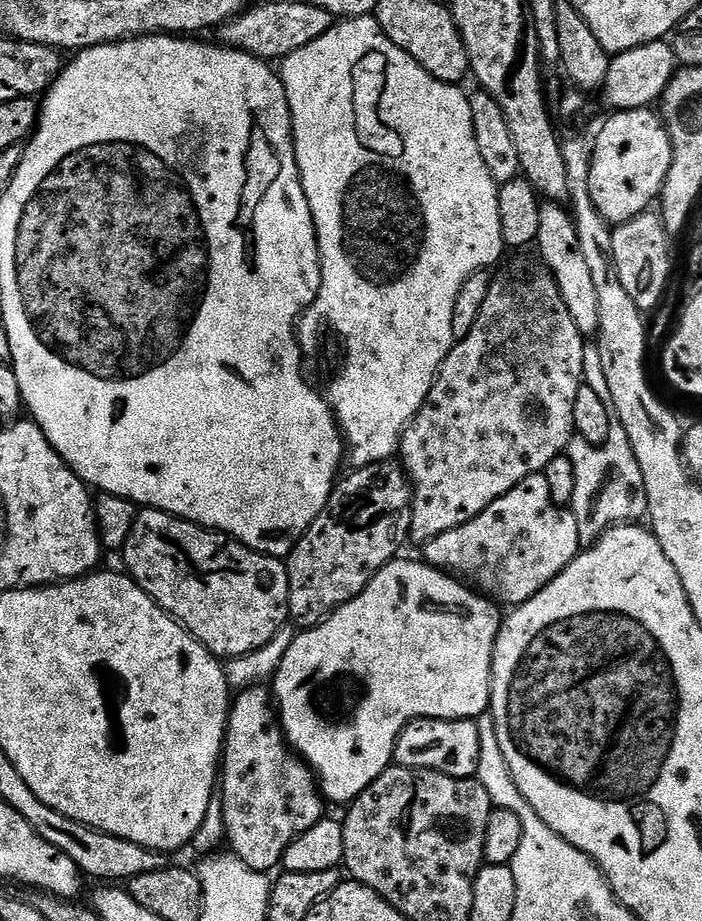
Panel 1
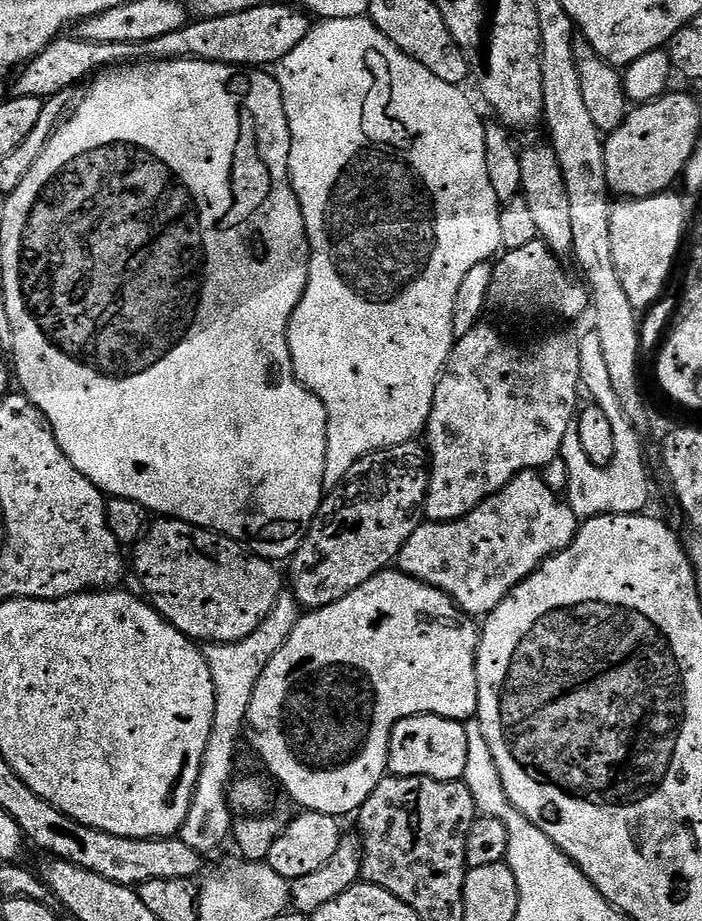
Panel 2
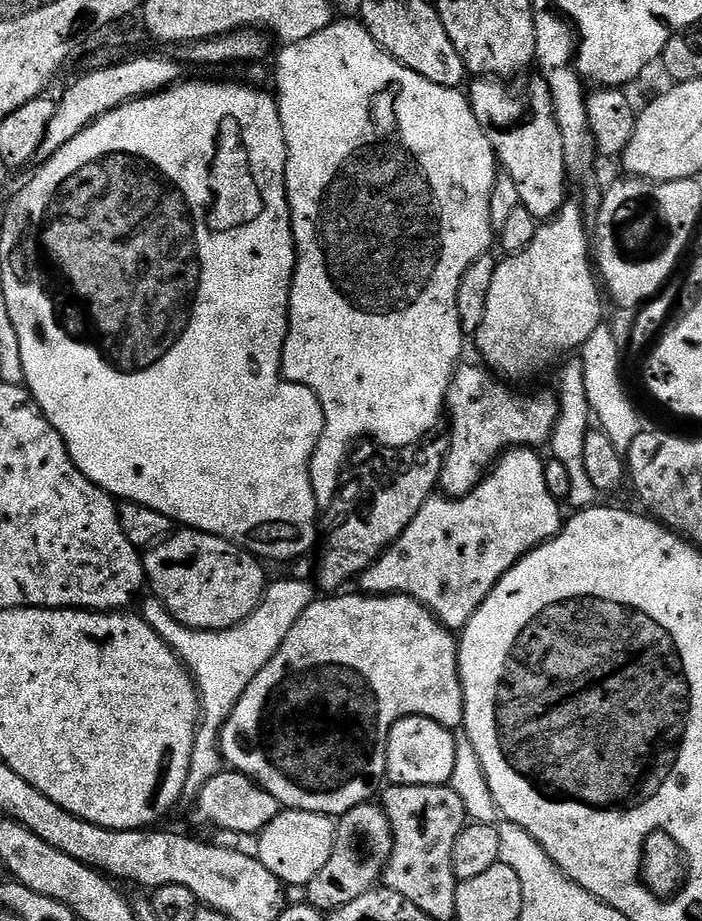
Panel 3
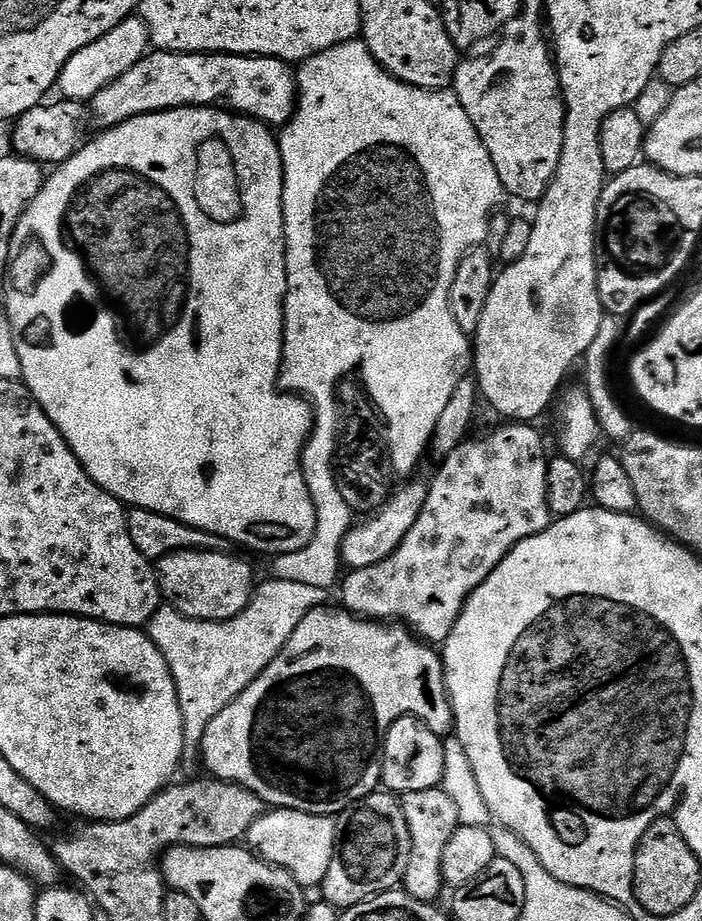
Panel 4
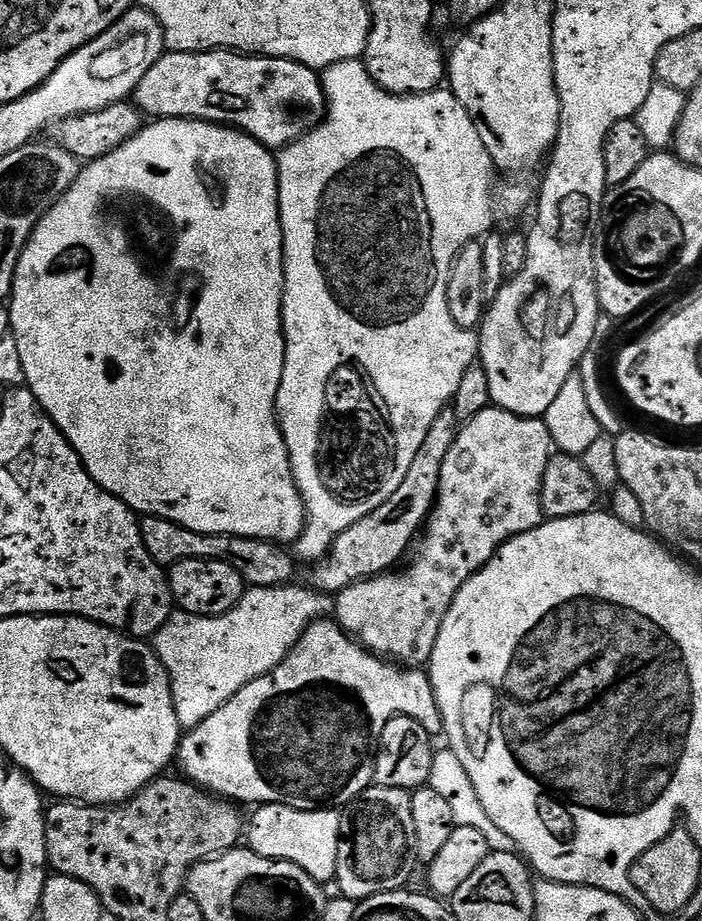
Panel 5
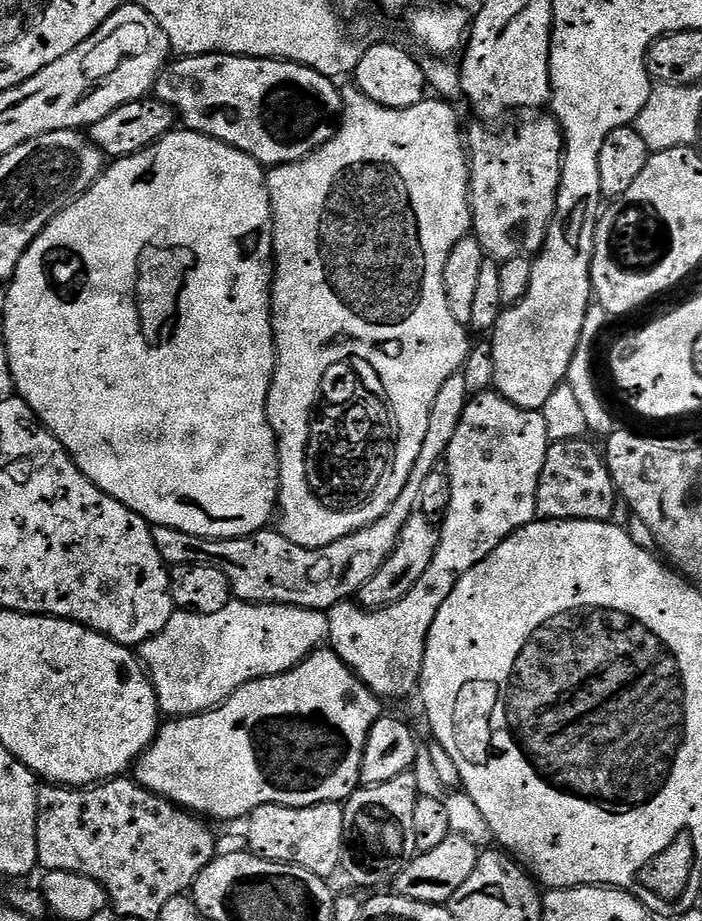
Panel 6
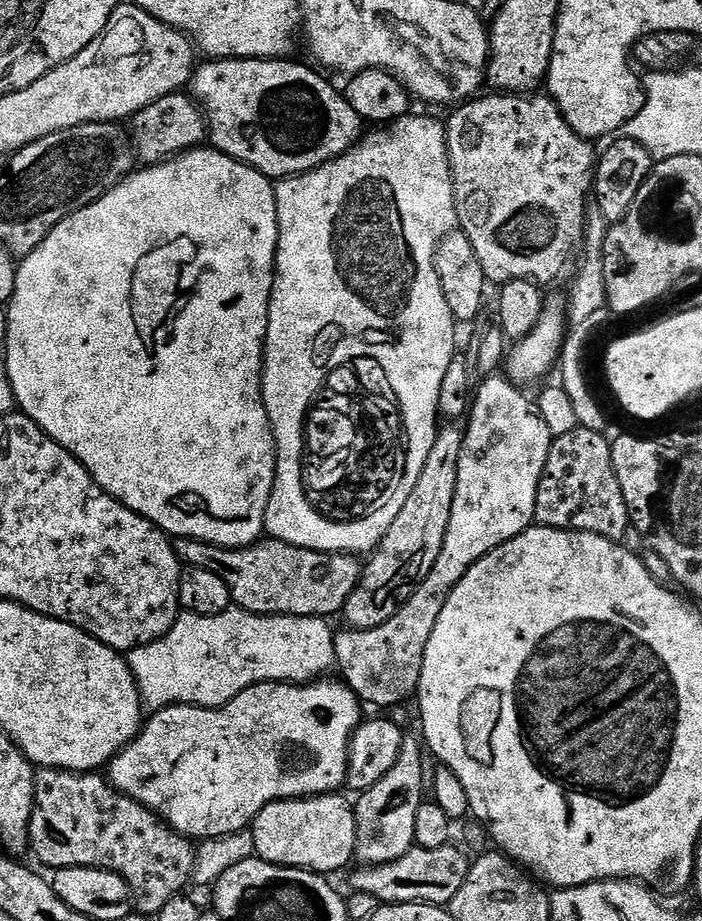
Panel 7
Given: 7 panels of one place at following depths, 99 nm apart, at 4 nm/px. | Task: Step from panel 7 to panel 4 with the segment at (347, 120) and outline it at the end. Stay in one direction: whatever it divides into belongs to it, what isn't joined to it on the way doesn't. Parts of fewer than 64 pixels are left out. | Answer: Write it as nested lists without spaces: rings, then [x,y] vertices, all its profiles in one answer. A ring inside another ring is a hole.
[[[152,50],[134,67],[126,70],[126,74],[110,82],[110,86],[98,90],[98,94],[91,98],[90,112],[101,120],[104,128],[113,128],[135,116],[164,112],[167,108],[215,106],[241,116],[250,116],[261,124],[283,126],[296,113],[296,97],[293,69],[273,56]]]

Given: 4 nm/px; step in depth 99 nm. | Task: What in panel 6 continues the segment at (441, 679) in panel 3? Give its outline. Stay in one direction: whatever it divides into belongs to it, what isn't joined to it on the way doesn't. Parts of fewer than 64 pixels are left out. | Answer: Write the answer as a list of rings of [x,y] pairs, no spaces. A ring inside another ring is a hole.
[[[324,646],[311,652],[301,664],[294,666],[290,671],[284,672],[280,676],[267,676],[242,686],[219,708],[212,708],[209,712],[200,712],[196,716],[169,719],[157,732],[151,747],[136,761],[134,779],[143,788],[149,788],[162,798],[172,801],[173,804],[187,808],[189,812],[199,814],[204,818],[213,816],[216,820],[241,819],[240,821],[243,821],[264,804],[281,804],[287,808],[313,808],[315,804],[340,804],[347,801],[348,797],[361,787],[360,771],[362,770],[364,751],[366,750],[368,735],[382,715],[380,707],[382,707],[380,697],[370,691],[352,669],[347,668],[342,662],[342,658],[338,658],[338,654],[333,652],[331,647]]]

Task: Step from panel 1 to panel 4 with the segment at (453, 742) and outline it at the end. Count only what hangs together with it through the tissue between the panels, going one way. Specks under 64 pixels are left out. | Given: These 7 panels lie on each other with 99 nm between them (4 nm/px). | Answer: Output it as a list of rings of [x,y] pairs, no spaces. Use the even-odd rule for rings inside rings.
[[[403,716],[384,733],[380,779],[392,794],[439,788],[444,783],[444,740],[434,735],[418,718]]]

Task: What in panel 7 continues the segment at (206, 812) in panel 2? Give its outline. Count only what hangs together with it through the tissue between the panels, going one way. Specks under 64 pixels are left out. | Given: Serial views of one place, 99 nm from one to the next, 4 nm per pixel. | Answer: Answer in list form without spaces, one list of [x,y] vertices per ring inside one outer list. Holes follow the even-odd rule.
[[[235,606],[213,616],[184,612],[177,615],[174,626],[162,638],[133,648],[126,659],[145,709],[172,708],[175,704],[220,708],[255,684],[310,684],[327,677],[328,671],[336,668],[336,638],[328,624],[323,616],[259,616]]]

